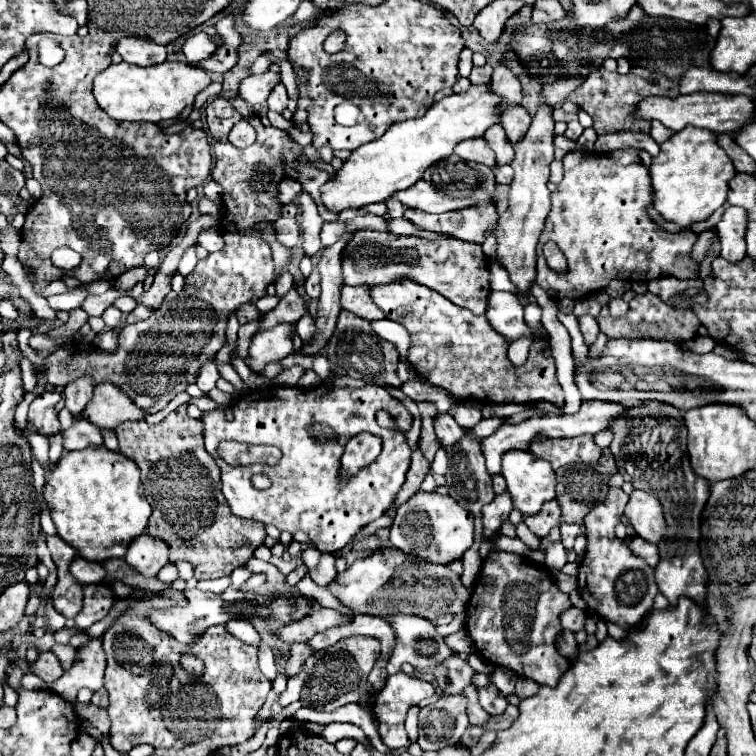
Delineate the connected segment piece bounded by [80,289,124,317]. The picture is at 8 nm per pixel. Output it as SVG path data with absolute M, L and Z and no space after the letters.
M110 289L104 295L88 295L84 299L84 303L80 305L80 309L84 309L88 315L98 315L100 317L104 313L104 309L110 307L110 305L114 305L114 301L118 297L122 297L122 295L124 293L119 293L116 289Z

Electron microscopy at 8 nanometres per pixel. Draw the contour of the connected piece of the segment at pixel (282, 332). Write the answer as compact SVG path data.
M276 325L272 329L262 329L258 331L248 349L250 365L256 373L262 373L262 369L268 363L282 361L294 351L292 347L292 329L290 325Z

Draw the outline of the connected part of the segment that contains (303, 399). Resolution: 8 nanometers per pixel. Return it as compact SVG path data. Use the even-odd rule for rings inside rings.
M346 375L342 379L326 379L308 391L298 387L272 387L270 391L264 391L264 395L250 393L238 399L232 405L232 413L232 421L224 419L224 413L218 409L202 417L206 449L222 471L222 493L228 499L232 513L264 525L274 525L280 531L304 531L320 551L338 553L346 547L360 527L384 515L406 481L412 453L406 431L412 427L412 415L380 385L370 385ZM334 389L340 389L340 393ZM378 411L390 413L398 429L380 427L376 421ZM360 431L372 431L384 437L384 449L374 463L342 483L340 457L346 443ZM220 441L274 445L282 451L282 459L274 467L232 467L216 451ZM258 473L270 477L270 489L260 491L250 483L250 477Z

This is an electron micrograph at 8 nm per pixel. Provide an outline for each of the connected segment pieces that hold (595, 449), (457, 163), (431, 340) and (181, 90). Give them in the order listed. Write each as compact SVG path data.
M580 435L572 439L534 439L530 445L530 453L534 457L546 459L552 469L564 467L564 465L576 465L576 463L598 463L602 449L594 443L592 435Z
M450 155L438 163L434 163L430 169L424 171L422 179L416 181L416 185L408 187L406 191L396 191L392 199L400 201L408 209L418 209L426 213L446 213L464 209L470 205L476 205L478 201L490 201L494 197L494 171L480 163L468 163L456 159L456 155Z
M402 277L388 285L374 285L370 287L370 297L384 311L386 319L406 327L410 333L408 361L428 383L486 405L530 403L538 399L558 407L564 405L564 391L556 381L556 367L546 337L540 337L540 341L530 345L528 361L522 367L514 367L506 357L508 343L492 333L484 315L476 317L468 309L454 305L444 295L416 281Z
M112 63L94 79L94 97L98 105L116 121L168 121L194 103L194 97L210 85L210 75L186 63L162 63L154 67L136 67L128 63Z

